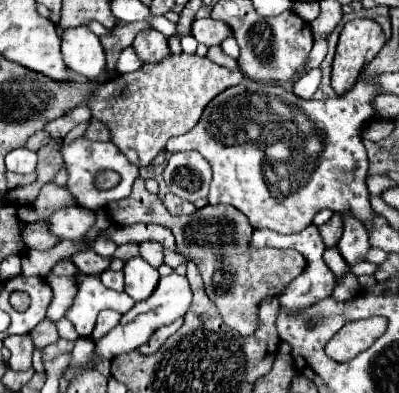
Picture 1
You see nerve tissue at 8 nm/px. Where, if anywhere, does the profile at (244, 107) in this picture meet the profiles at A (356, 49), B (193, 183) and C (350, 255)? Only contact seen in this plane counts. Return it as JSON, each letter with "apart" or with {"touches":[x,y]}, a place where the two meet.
{"A":{"touches":[352,86]},"B":{"touches":[207,162]},"C":{"touches":[357,220]}}

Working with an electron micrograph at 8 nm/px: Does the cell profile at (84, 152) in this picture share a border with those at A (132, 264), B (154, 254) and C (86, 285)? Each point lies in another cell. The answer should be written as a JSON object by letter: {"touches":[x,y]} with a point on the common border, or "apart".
{"A":"apart","B":"apart","C":"apart"}

